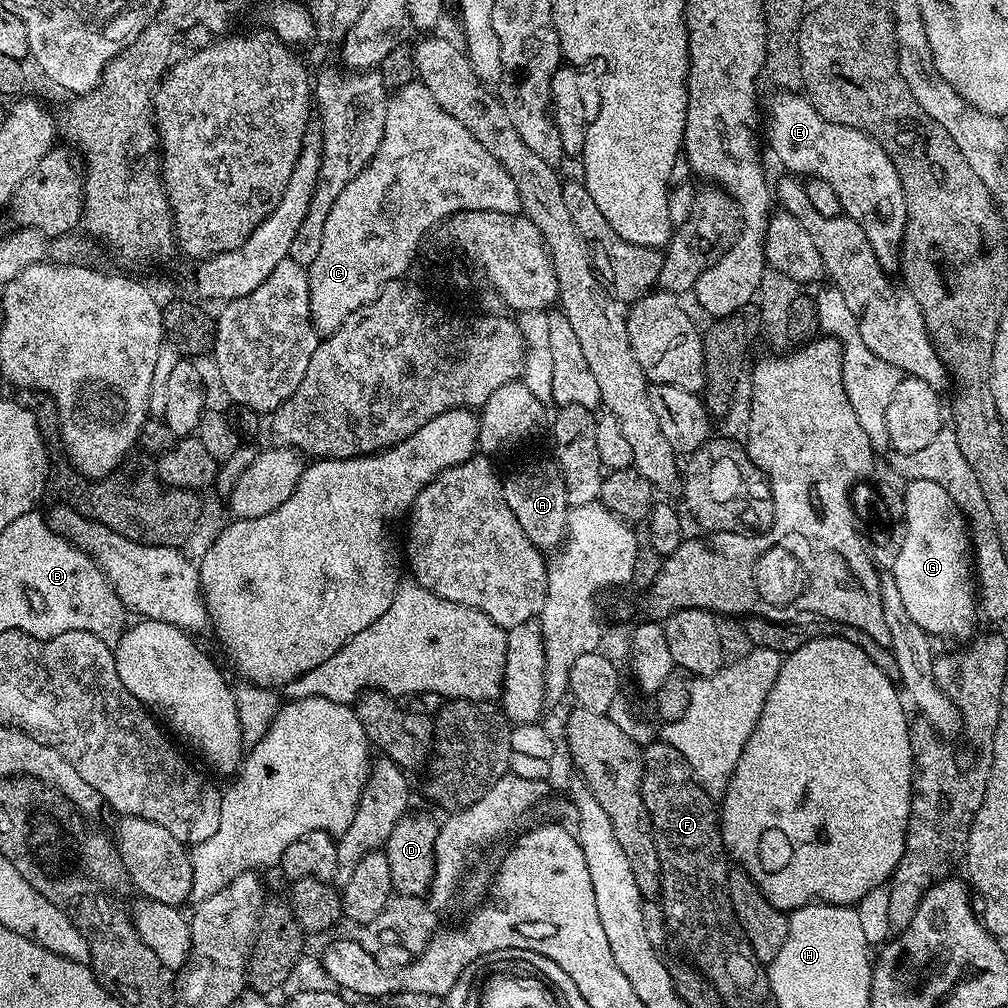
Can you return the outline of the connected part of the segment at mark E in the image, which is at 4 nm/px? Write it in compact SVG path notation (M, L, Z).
M780 90L775 94L768 108L772 115L768 124L768 144L781 166L800 178L817 176L822 182L830 182L838 193L841 213L862 226L862 234L866 234L866 242L870 242L884 271L895 273L894 270L901 267L906 194L890 154L886 154L884 147L868 132L824 120L807 95L796 90Z

